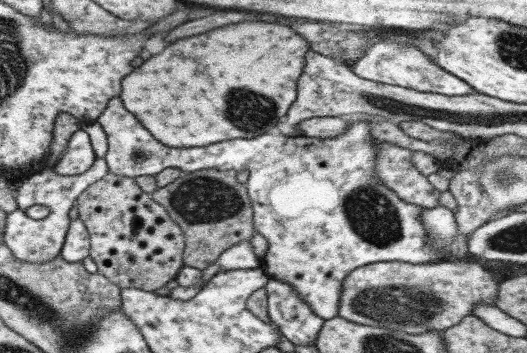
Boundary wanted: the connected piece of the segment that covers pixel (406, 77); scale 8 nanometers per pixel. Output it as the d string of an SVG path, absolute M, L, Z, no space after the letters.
M390 32L384 34L383 38L377 38L377 42L373 42L367 48L367 52L363 52L361 58L349 65L355 75L384 84L413 89L421 93L437 93L448 97L478 93L470 85L441 69L436 62L411 42L403 42L399 40L398 35L393 35Z

